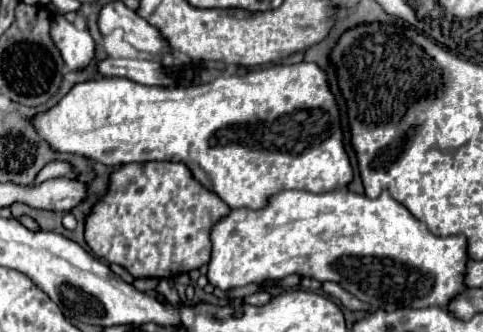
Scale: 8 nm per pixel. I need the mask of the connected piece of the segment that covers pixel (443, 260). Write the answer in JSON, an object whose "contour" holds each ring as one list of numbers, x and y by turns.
{"contour":[[334,189,320,195,310,191,280,191,268,199,266,207,258,211,232,209,212,227,210,241,212,255,208,263,208,281,212,287,220,289,234,289,266,279,282,279,296,273,300,277,318,279,320,283,334,281,360,301,370,303,372,309,384,311,446,305,452,297,466,289,466,237,432,235,422,221,412,217,412,213,388,193,382,193,378,199,370,199,348,189]]}

